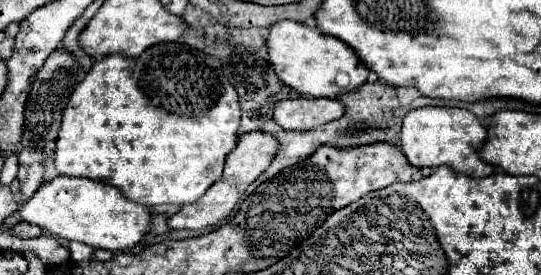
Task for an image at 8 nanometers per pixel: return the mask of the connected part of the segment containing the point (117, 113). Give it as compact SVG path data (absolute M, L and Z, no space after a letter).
M160 43L154 45L150 49L146 49L142 55L138 57L124 57L120 53L108 55L102 61L96 61L94 67L90 69L90 73L86 75L84 81L80 81L68 101L68 107L64 109L62 115L62 127L58 133L58 141L56 141L56 169L60 175L68 175L68 177L88 177L94 181L104 181L110 183L114 187L118 187L128 199L142 203L142 205L160 205L160 203L194 203L198 201L206 189L210 185L214 185L224 171L224 161L228 157L228 153L236 147L238 143L238 125L240 125L240 103L238 103L238 93L234 89L234 85L230 83L230 79L226 77L222 63L216 57L204 55L200 49L192 49L184 43Z

